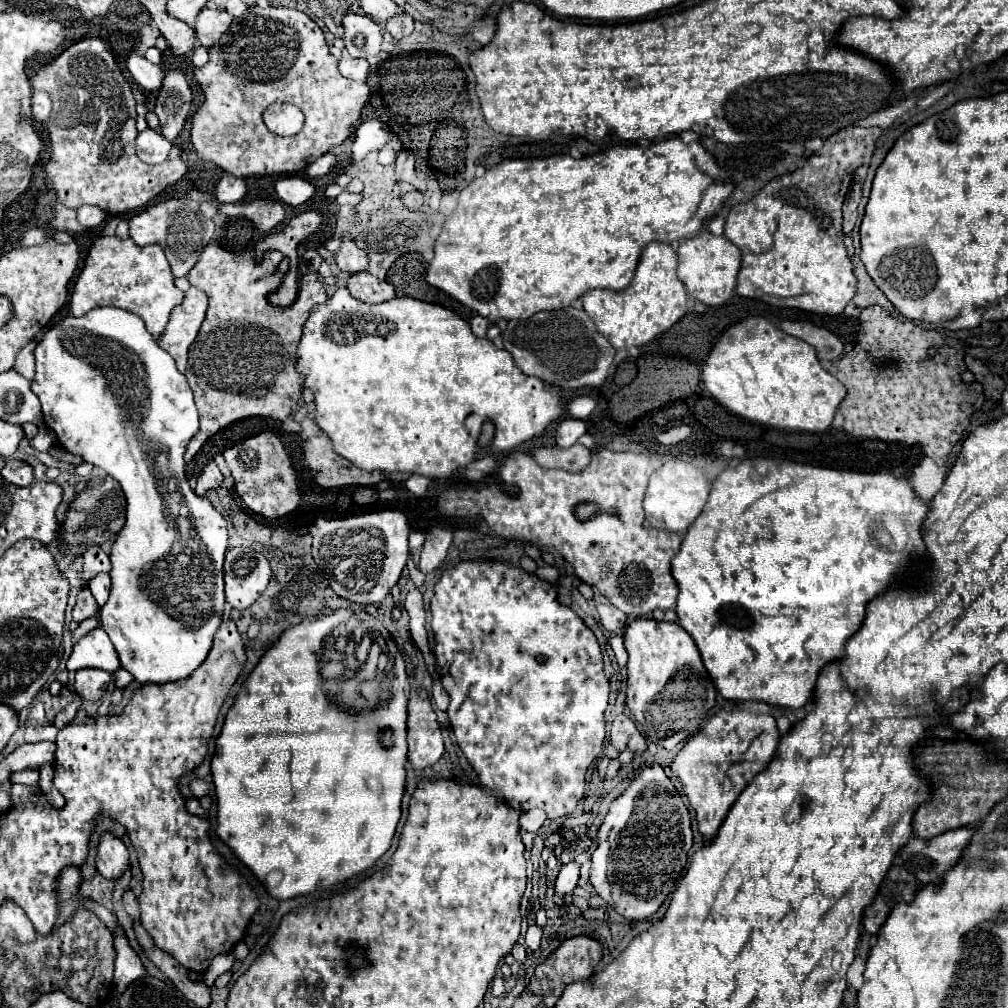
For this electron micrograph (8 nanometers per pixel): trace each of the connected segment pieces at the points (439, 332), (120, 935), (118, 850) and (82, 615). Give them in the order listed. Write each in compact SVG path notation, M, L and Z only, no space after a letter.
M339 288L335 292L333 298L329 298L325 304L317 306L309 320L303 326L303 336L297 348L299 354L299 362L297 362L297 370L301 370L301 374L305 376L305 386L313 390L315 394L315 404L317 404L317 424L319 428L333 440L335 452L341 454L343 458L347 458L349 462L353 462L355 466L359 466L361 470L379 470L379 472L407 472L407 474L421 474L421 476L429 476L429 478L449 478L455 470L465 468L467 464L471 464L473 460L479 458L481 448L479 444L471 438L471 434L465 428L465 418L471 412L477 414L487 414L489 420L493 420L495 424L495 438L493 438L493 448L495 452L509 452L517 446L521 446L523 442L529 442L531 438L539 436L545 432L545 428L555 422L565 406L561 402L561 398L557 396L557 392L553 392L551 386L547 386L545 382L541 382L535 376L527 376L523 374L517 366L513 356L507 350L497 348L491 340L487 338L477 338L469 324L455 314L453 310L441 306L441 304L429 304L429 302L421 302L409 296L401 296L401 298L393 298L391 302L383 302L383 304L363 304L359 300L355 300L347 288Z
M117 924L115 932L113 932L113 946L117 952L115 958L115 988L117 992L123 992L123 986L127 986L133 978L141 978L145 972L137 952L129 946L127 936L123 932L123 928Z
M105 830L97 844L97 862L95 864L97 864L97 870L105 878L117 880L129 864L129 854L127 854L123 840L117 838L115 834L111 834L109 830Z
M83 588L83 590L79 592L77 604L75 604L75 608L73 608L73 620L75 620L75 622L83 622L85 618L95 616L97 610L99 610L99 606L97 606L95 598L91 598L91 590Z

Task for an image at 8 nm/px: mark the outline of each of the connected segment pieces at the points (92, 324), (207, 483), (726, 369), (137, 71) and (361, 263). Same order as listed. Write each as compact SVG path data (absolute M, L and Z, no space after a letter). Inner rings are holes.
M113 306L95 308L95 310L91 310L89 314L85 314L81 318L67 316L61 324L49 328L49 332L43 336L43 340L35 348L35 360L37 360L37 374L35 374L35 380L31 382L31 386L33 386L33 392L41 400L45 424L55 430L57 440L65 450L83 456L85 462L97 464L109 476L113 476L121 484L121 488L125 492L125 498L127 498L127 520L125 520L125 526L121 528L121 532L115 536L115 542L113 542L111 554L109 554L109 560L111 560L111 566L113 566L109 574L111 574L113 584L111 584L109 600L99 610L101 628L111 638L111 642L113 642L113 646L119 654L121 666L125 670L129 670L135 680L165 684L165 682L187 678L207 658L207 654L211 650L211 644L213 644L213 636L215 636L217 628L223 622L223 606L225 606L223 558L225 558L225 552L227 552L227 538L229 538L225 518L213 508L213 504L205 496L197 496L191 490L191 486L185 478L183 454L185 454L185 448L187 448L189 440L199 430L199 416L197 416L197 408L195 408L195 402L193 402L193 392L187 384L187 378L175 368L175 360L169 356L169 352L165 352L153 340L153 336L147 332L147 328L145 328L145 324L139 316L135 316L131 312L125 312L121 308L113 308ZM161 454L167 458L167 472L163 476L159 476L155 472L155 462L157 462L157 456L161 456Z
M209 462L209 464L205 466L205 470L201 472L201 476L197 478L195 492L197 492L197 494L205 494L207 490L221 486L221 482L223 482L223 474L219 472L219 468L217 468L215 462Z
M757 316L729 326L717 338L701 368L705 392L723 408L749 422L759 422L779 430L825 432L847 392L845 386L821 368L811 344L785 334L767 318L763 318L759 326L761 342L767 346L759 348L759 352Z
M131 54L127 60L127 70L133 76L133 80L149 92L157 92L163 84L163 72L159 66L151 64L147 58L139 54Z
M343 236L343 244L341 244L339 252L335 254L335 262L341 270L345 270L349 274L357 274L357 272L367 270L369 256L367 256L367 252L357 248L349 236Z

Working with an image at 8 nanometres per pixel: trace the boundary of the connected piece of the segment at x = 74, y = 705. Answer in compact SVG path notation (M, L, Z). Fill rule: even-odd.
M73 700L69 706L65 706L57 716L55 716L55 720L53 720L53 726L55 728L65 728L73 718L75 718L75 712L77 712L77 708L81 706L81 702L79 700Z

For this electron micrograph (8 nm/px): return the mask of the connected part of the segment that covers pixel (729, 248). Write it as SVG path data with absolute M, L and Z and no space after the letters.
M707 230L685 240L677 250L677 276L685 284L687 294L707 306L721 306L731 298L741 266L741 252L725 236L715 236Z

